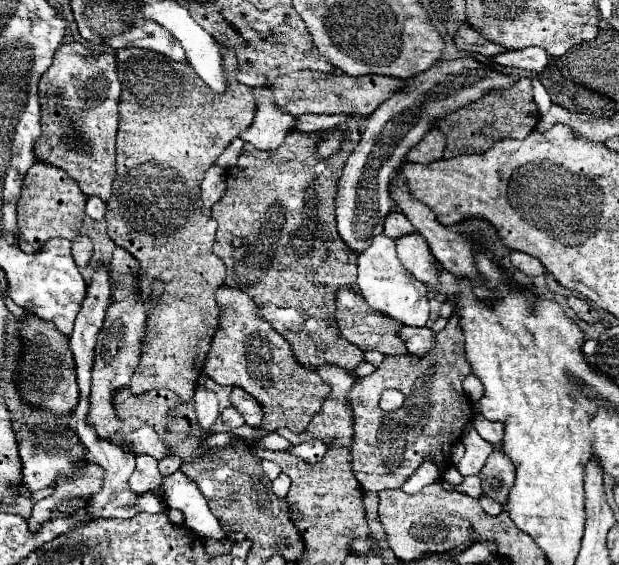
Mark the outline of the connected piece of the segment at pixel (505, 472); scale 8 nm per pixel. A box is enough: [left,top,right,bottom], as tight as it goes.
[478,450,516,506]

